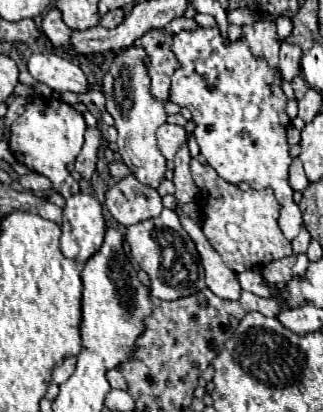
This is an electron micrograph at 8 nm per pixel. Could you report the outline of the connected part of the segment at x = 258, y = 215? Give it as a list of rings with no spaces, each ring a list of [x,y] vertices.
[[[197,160],[189,162],[193,182],[199,186],[199,206],[201,206],[201,224],[203,234],[209,244],[219,252],[225,266],[233,272],[245,272],[255,266],[265,266],[273,260],[291,256],[291,242],[281,234],[277,224],[281,204],[277,202],[273,190],[239,190],[235,184],[225,182],[219,174],[209,166]]]

